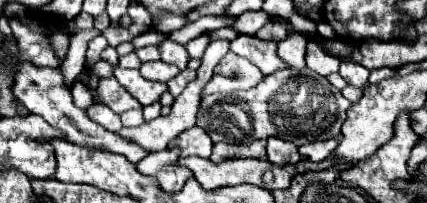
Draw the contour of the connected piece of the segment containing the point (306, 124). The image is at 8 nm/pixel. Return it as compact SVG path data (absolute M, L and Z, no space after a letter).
M306 67L302 71L280 69L266 75L244 95L206 95L198 111L198 125L210 133L214 141L220 141L222 135L228 137L228 141L248 143L274 135L288 139L290 143L304 145L336 137L348 109L350 101L344 99L342 91L336 89L326 77L308 71Z

